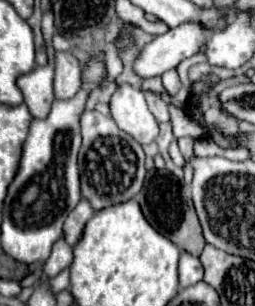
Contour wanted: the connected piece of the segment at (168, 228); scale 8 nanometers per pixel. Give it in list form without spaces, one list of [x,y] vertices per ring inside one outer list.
[[[156,171],[156,175],[144,185],[142,193],[136,197],[144,217],[148,219],[148,223],[158,231],[164,233],[164,237],[168,237],[172,243],[176,243],[180,249],[192,253],[192,255],[200,255],[204,249],[204,237],[202,237],[202,227],[198,223],[196,211],[192,201],[184,201],[182,199],[182,191],[180,191],[180,181],[170,175],[168,171]]]

